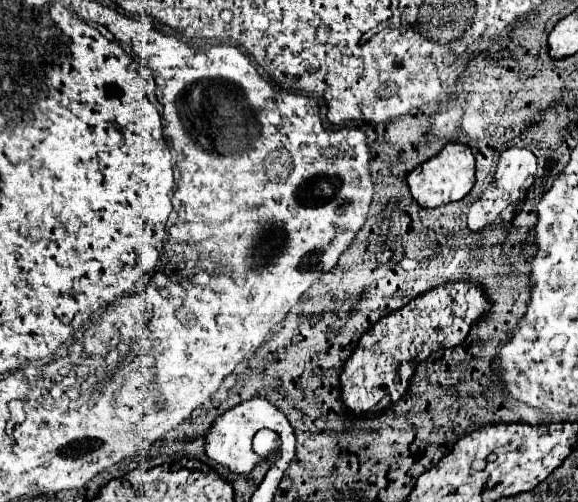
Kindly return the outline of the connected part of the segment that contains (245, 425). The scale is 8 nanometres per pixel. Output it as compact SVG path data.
M253 397L249 401L243 401L243 403L235 405L233 409L225 411L221 417L217 417L205 433L205 453L211 461L215 461L217 465L223 465L231 473L249 475L255 469L255 465L259 465L263 461L261 457L257 457L251 451L251 439L259 429L273 429L279 435L279 453L289 459L293 457L293 451L295 451L293 427L289 425L289 421L285 421L285 415L263 397Z

